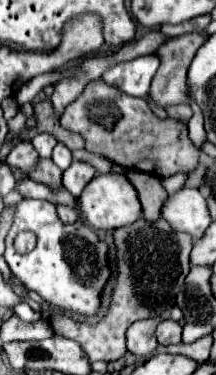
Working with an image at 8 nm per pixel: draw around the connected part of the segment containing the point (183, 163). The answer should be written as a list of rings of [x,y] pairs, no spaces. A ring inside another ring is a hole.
[[[92,80],[86,84],[84,92],[66,106],[60,124],[64,130],[80,134],[88,152],[100,154],[128,170],[148,174],[154,172],[154,176],[164,178],[176,172],[190,172],[198,164],[200,152],[190,142],[186,124],[172,118],[160,120],[150,110],[146,98],[128,96],[118,88],[104,84],[102,80]],[[100,120],[104,120],[104,124]]]

